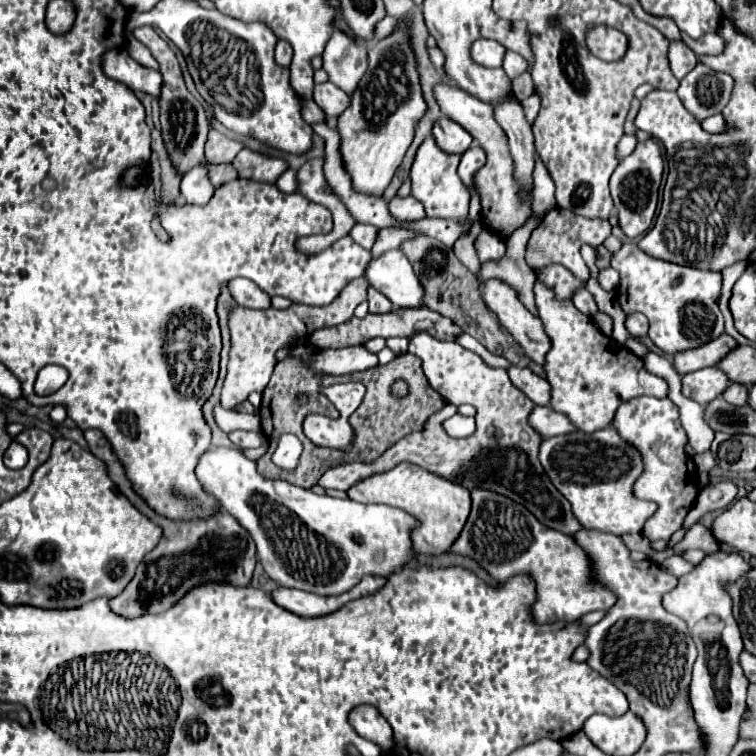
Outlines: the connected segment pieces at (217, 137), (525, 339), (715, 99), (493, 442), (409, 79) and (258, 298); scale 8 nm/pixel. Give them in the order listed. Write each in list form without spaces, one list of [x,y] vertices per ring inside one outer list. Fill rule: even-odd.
[[[210,127],[206,141],[206,159],[210,163],[231,163],[242,148],[244,148],[242,143],[232,141],[214,127]]]
[[[488,279],[488,281],[480,281],[480,295],[482,295],[482,301],[486,303],[486,307],[498,317],[500,327],[504,327],[514,337],[514,341],[522,347],[526,359],[530,359],[532,363],[544,367],[546,353],[550,351],[550,339],[548,339],[548,335],[542,327],[542,321],[538,321],[538,317],[534,317],[532,313],[526,311],[526,307],[518,301],[518,295],[514,295],[512,287],[502,283],[502,281]]]
[[[698,63],[698,67],[688,73],[678,87],[678,97],[684,107],[698,119],[706,119],[720,113],[730,101],[734,89],[734,79],[728,73],[718,73]]]
[[[422,333],[410,339],[408,353],[414,353],[422,359],[422,369],[428,383],[450,405],[446,403],[440,411],[436,411],[436,415],[426,421],[422,431],[406,435],[372,463],[352,461],[332,467],[320,477],[318,485],[322,485],[324,489],[346,491],[358,479],[366,479],[378,471],[388,471],[390,467],[406,461],[420,465],[422,469],[456,485],[462,485],[468,491],[482,487],[500,493],[524,505],[540,523],[546,523],[546,527],[550,529],[562,531],[566,535],[574,535],[578,529],[582,529],[570,511],[570,503],[566,503],[566,499],[562,499],[562,495],[558,495],[558,491],[550,483],[520,483],[520,471],[532,473],[532,469],[540,467],[538,443],[542,441],[542,437],[526,423],[526,415],[532,411],[534,403],[530,403],[530,399],[526,399],[526,395],[522,395],[522,391],[518,391],[510,383],[506,369],[490,367],[482,357],[460,347],[458,343],[438,341]],[[464,403],[476,407],[476,431],[466,439],[450,439],[442,429],[442,421],[450,415],[450,411],[456,411],[454,405]]]
[[[394,29],[392,35],[380,39],[380,43],[370,45],[368,51],[368,71],[358,85],[358,91],[350,97],[352,105],[338,117],[338,133],[340,133],[340,155],[346,173],[352,177],[352,189],[356,193],[380,197],[392,181],[394,171],[402,163],[406,149],[414,139],[414,127],[418,119],[426,113],[426,103],[422,99],[418,71],[414,67],[414,55],[408,45],[406,29]]]
[[[232,279],[228,281],[228,289],[234,297],[234,301],[242,307],[250,309],[268,309],[270,307],[270,297],[252,281],[248,279]]]

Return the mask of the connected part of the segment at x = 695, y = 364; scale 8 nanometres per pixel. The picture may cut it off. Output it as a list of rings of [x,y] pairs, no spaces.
[[[722,333],[718,339],[696,347],[696,349],[688,349],[688,351],[680,351],[678,355],[672,355],[672,367],[678,371],[678,375],[686,375],[704,367],[714,367],[726,353],[730,353],[738,343]]]

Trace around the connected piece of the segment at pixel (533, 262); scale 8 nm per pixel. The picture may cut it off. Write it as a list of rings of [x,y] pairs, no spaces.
[[[556,207],[546,213],[540,227],[534,229],[526,249],[525,259],[528,265],[535,268],[546,267],[552,263],[562,263],[568,267],[578,279],[588,279],[588,267],[580,255],[580,245],[590,243],[592,247],[600,245],[610,235],[610,223],[604,219],[582,219],[580,215],[574,215],[572,211],[566,211],[562,207]]]

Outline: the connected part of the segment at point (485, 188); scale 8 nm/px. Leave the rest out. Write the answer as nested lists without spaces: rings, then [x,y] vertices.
[[[440,81],[434,87],[434,97],[436,97],[442,113],[446,117],[450,117],[452,121],[460,123],[480,143],[480,147],[486,151],[488,163],[478,171],[478,175],[474,175],[474,185],[476,185],[480,199],[482,199],[484,223],[492,231],[496,231],[502,239],[506,239],[510,235],[510,231],[518,229],[530,217],[530,201],[522,203],[520,197],[518,197],[518,183],[514,183],[514,177],[512,177],[514,167],[512,167],[510,151],[506,147],[506,135],[502,135],[502,127],[498,127],[492,107],[482,103],[480,99],[472,99],[462,89],[448,85],[444,81]]]

